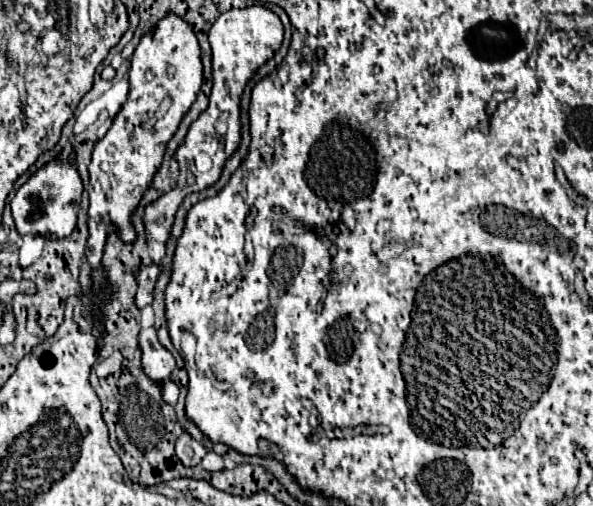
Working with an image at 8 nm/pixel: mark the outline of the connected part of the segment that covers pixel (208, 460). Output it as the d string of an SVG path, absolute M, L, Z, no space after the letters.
M207 452L207 456L203 458L201 466L203 466L205 470L209 470L209 472L217 472L217 470L223 470L223 468L225 468L225 462L223 462L223 458L221 458L219 454Z

